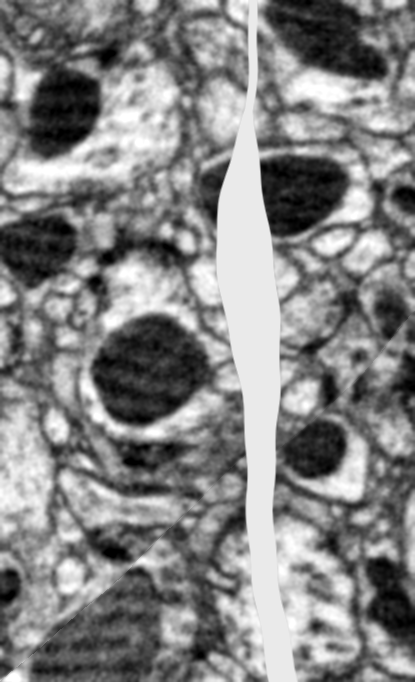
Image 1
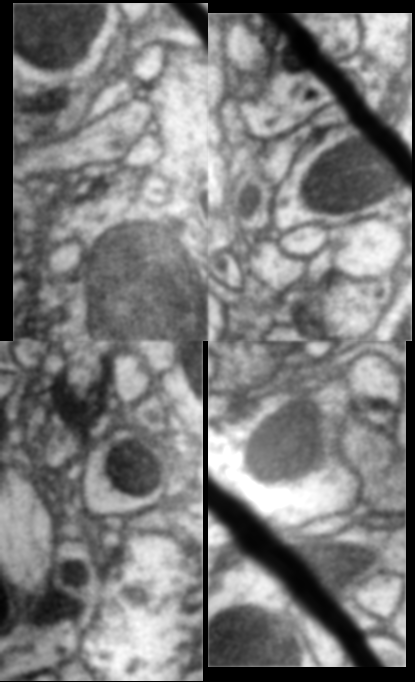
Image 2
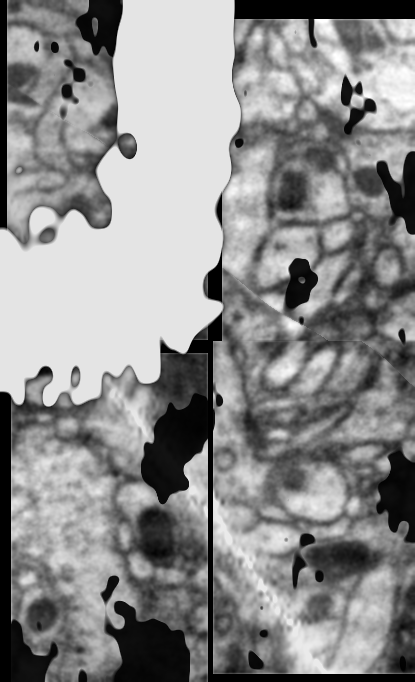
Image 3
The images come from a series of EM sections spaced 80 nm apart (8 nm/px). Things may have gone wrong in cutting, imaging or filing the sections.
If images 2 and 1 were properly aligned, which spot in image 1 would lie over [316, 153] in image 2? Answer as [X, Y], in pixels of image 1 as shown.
[335, 161]

